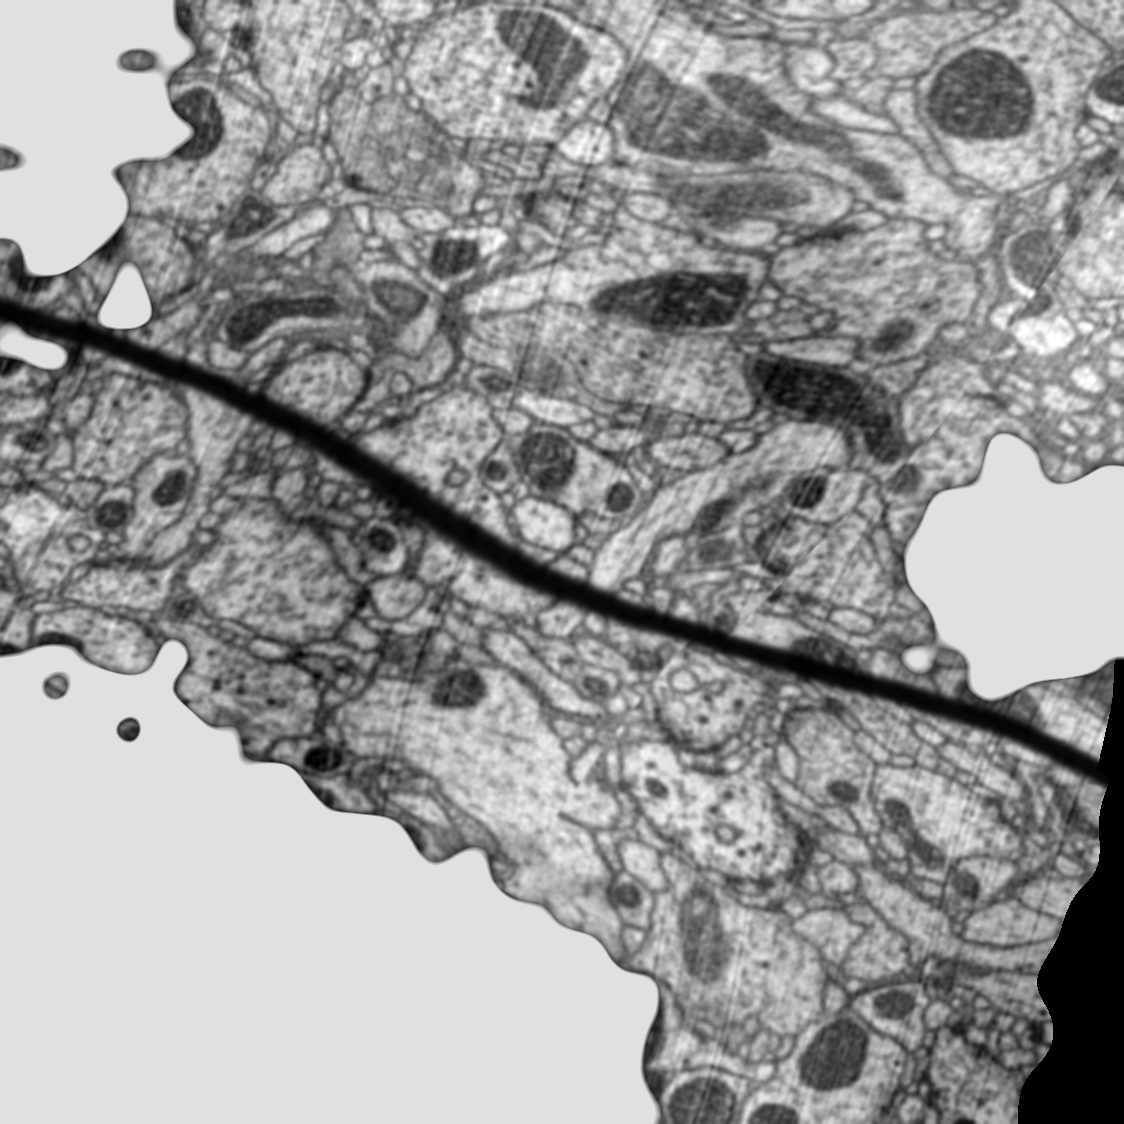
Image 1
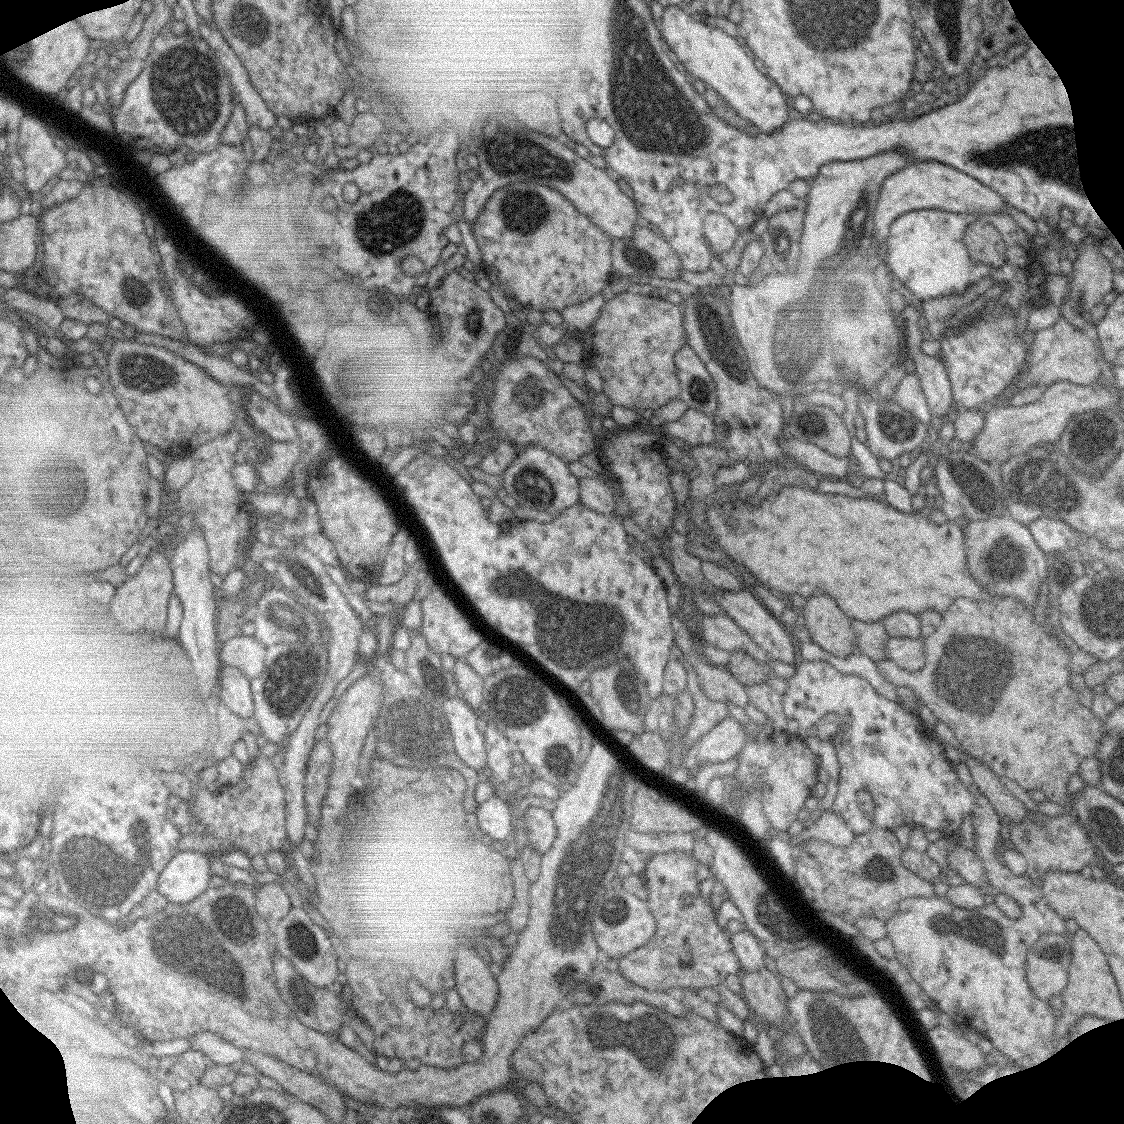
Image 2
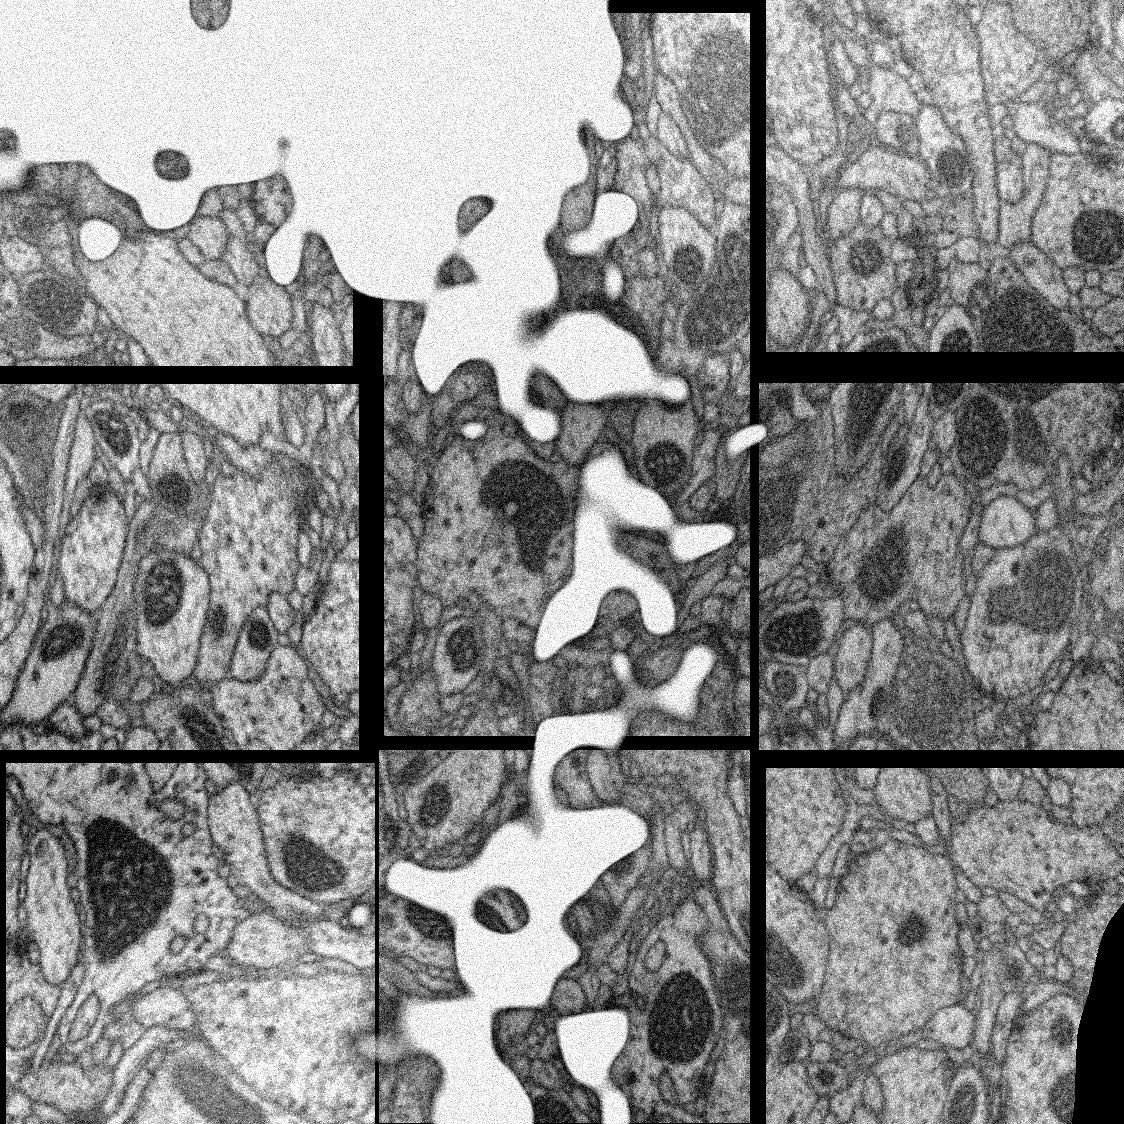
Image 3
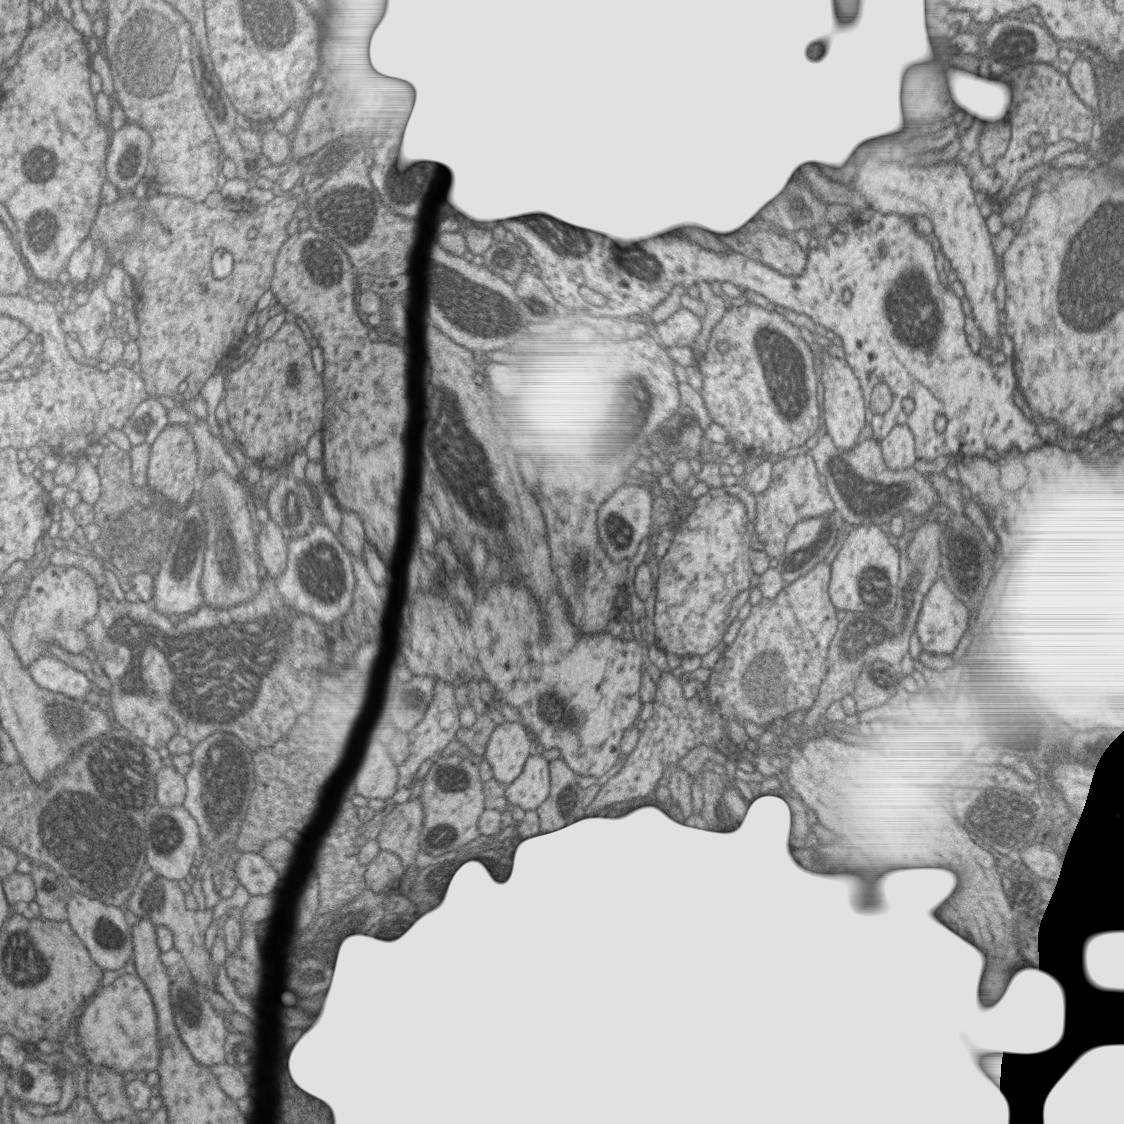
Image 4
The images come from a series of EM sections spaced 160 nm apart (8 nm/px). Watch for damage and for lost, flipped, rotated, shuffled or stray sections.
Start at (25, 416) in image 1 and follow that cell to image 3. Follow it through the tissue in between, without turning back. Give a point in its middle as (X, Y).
(566, 996)

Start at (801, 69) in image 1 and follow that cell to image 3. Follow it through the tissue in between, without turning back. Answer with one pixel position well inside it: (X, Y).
(1045, 277)

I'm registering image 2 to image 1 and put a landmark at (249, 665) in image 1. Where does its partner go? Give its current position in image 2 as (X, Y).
(594, 367)

